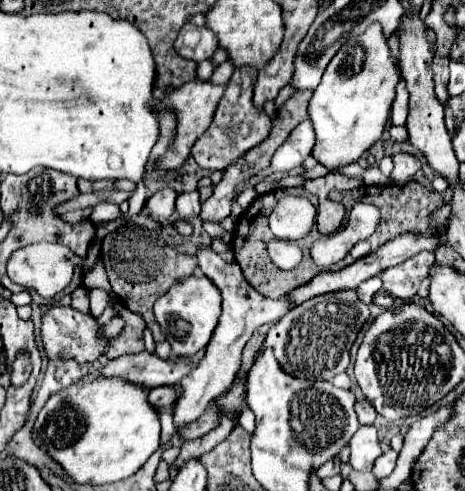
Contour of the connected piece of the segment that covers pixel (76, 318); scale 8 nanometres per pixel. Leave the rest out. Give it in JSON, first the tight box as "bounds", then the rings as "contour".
{"bounds":[41,306,107,362],"contour":[[[55,306],[49,308],[49,312],[43,318],[43,328],[41,328],[41,340],[47,358],[75,358],[77,362],[95,362],[105,356],[107,350],[107,340],[101,340],[97,336],[97,320],[91,314],[81,314],[73,310],[71,306]]]}

